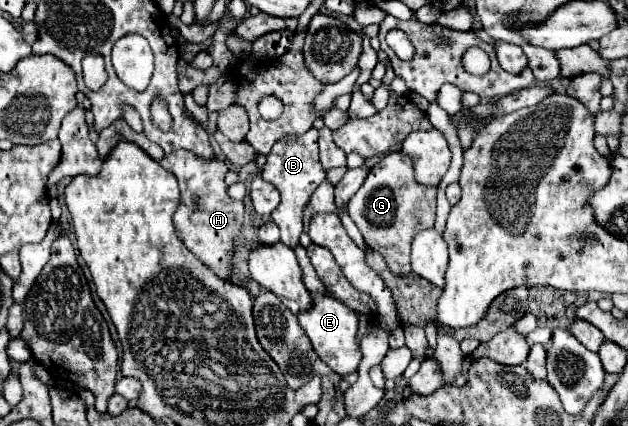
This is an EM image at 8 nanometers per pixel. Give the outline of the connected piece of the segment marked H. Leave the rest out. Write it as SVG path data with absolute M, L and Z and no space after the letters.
M174 151L164 155L160 165L170 171L180 185L180 201L172 215L176 235L184 241L184 245L220 279L230 279L234 271L234 239L240 235L242 219L244 219L244 203L228 197L224 175L228 171L228 161L204 161L190 151Z

